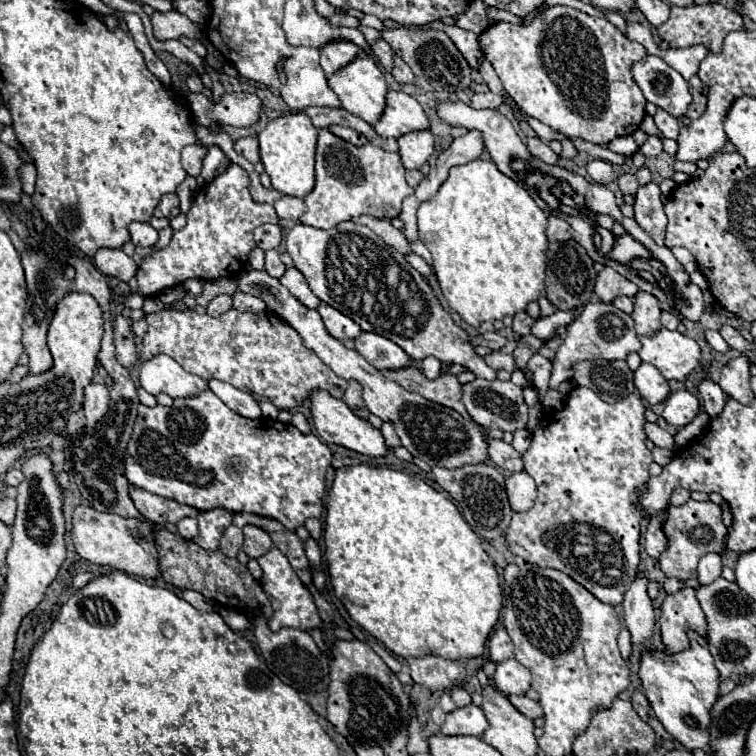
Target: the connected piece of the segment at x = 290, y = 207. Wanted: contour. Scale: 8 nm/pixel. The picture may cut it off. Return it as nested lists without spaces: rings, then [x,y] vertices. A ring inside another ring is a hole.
[[[282,196],[280,200],[276,200],[274,208],[282,220],[294,220],[294,222],[306,212],[304,200],[296,196]]]

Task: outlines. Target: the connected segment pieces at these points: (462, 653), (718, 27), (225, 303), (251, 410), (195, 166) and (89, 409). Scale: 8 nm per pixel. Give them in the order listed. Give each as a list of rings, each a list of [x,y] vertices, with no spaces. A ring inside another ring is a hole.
[[[350,466],[350,468],[338,468],[334,484],[326,498],[326,528],[324,528],[324,544],[326,544],[326,560],[328,560],[328,572],[330,582],[334,586],[336,596],[346,606],[348,614],[354,622],[358,622],[364,630],[368,630],[376,640],[384,642],[388,650],[392,650],[396,656],[410,658],[410,656],[442,656],[448,660],[460,660],[460,658],[476,658],[484,652],[486,640],[498,622],[500,608],[502,608],[502,588],[498,572],[482,548],[482,540],[472,532],[472,528],[466,524],[458,508],[450,502],[446,492],[436,490],[428,486],[424,480],[408,476],[398,470],[390,468],[370,468],[370,466]]]
[[[694,4],[694,6],[688,6],[688,8],[672,6],[670,18],[666,22],[662,22],[656,30],[658,30],[658,36],[662,40],[666,40],[670,48],[688,48],[688,46],[694,46],[694,44],[702,44],[712,52],[720,52],[724,36],[728,32],[742,30],[742,28],[744,28],[742,16],[728,10],[726,6],[722,6],[722,4],[706,4],[706,6]]]
[[[216,296],[208,306],[206,306],[206,310],[208,310],[208,314],[210,316],[220,316],[220,314],[224,314],[224,312],[228,312],[232,308],[232,296]]]
[[[210,380],[208,386],[236,414],[240,414],[244,418],[250,418],[250,420],[258,420],[262,416],[260,406],[250,392],[238,390],[232,384],[226,384],[226,382],[220,382],[220,380]]]
[[[192,144],[182,150],[181,163],[189,176],[196,178],[200,175],[205,156],[206,146],[202,146],[202,144]]]
[[[96,382],[88,384],[86,390],[84,390],[84,394],[86,394],[86,398],[84,398],[86,424],[94,426],[108,412],[110,394],[108,394],[108,388],[104,384],[96,384]]]

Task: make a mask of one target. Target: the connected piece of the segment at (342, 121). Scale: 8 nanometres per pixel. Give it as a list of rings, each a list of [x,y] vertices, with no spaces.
[[[310,106],[310,108],[306,108],[304,112],[310,116],[310,120],[312,120],[312,124],[314,124],[316,128],[328,128],[328,126],[332,126],[332,124],[348,126],[348,128],[352,128],[352,130],[364,134],[374,146],[380,146],[380,148],[384,148],[384,150],[388,150],[388,152],[398,152],[398,144],[396,144],[394,138],[388,140],[388,138],[378,136],[376,130],[374,130],[368,122],[364,122],[362,118],[358,118],[358,116],[350,114],[350,112],[346,112],[344,108],[316,108],[316,106]]]

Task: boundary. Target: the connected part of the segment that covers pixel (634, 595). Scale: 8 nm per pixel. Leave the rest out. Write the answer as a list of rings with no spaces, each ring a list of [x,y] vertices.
[[[636,578],[630,590],[624,594],[624,626],[630,632],[632,644],[642,644],[652,636],[654,628],[654,608],[646,594],[646,578]]]

